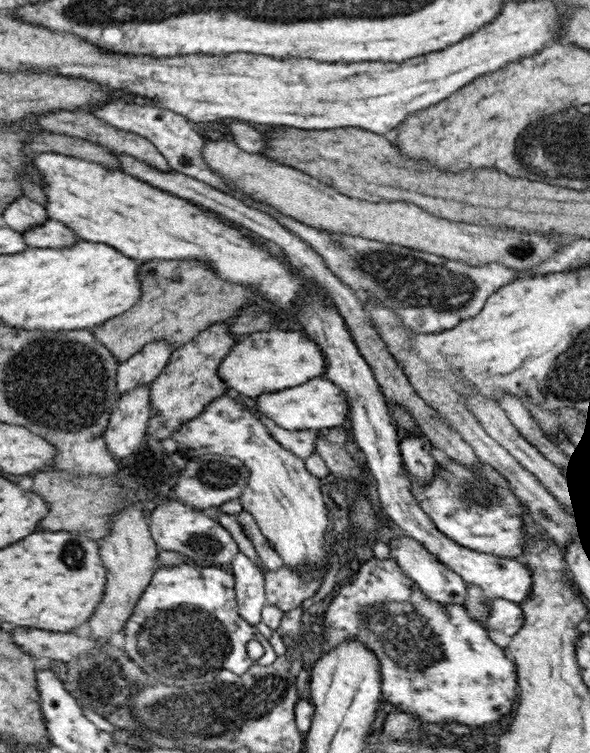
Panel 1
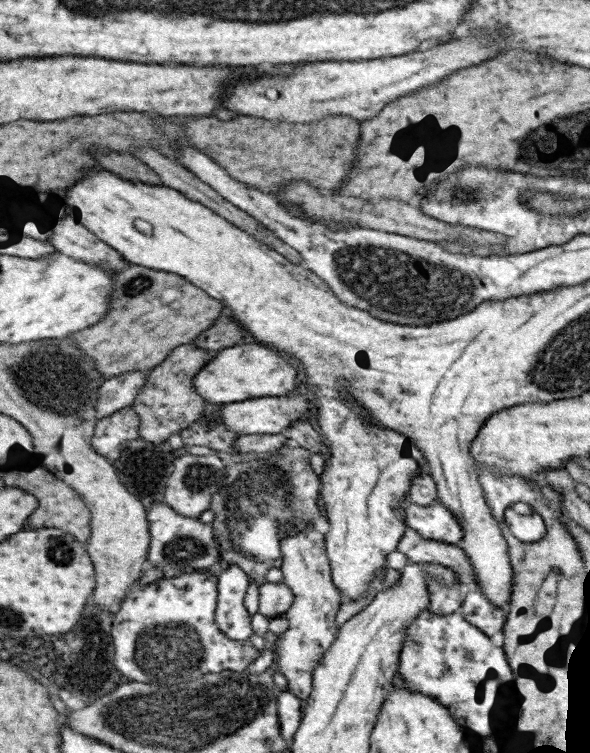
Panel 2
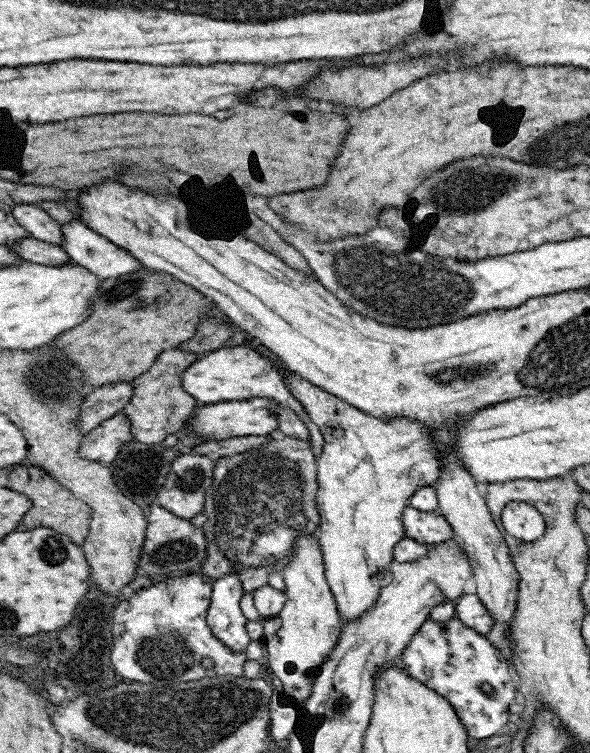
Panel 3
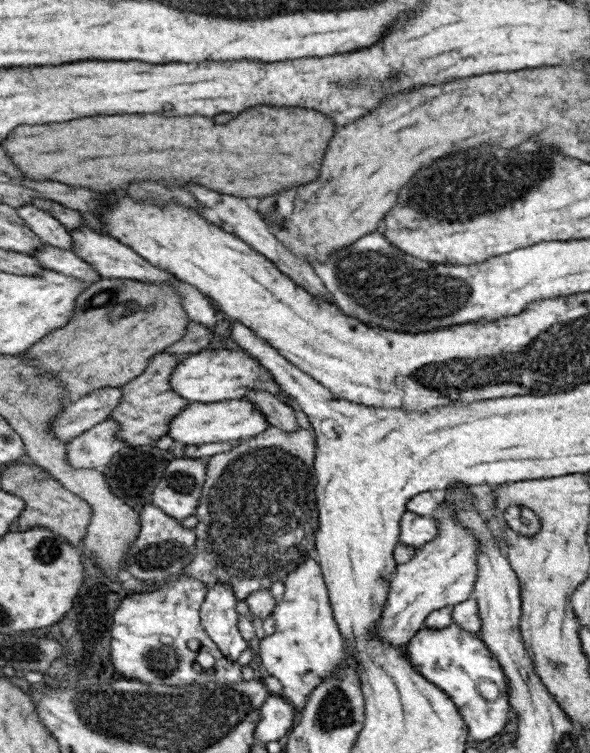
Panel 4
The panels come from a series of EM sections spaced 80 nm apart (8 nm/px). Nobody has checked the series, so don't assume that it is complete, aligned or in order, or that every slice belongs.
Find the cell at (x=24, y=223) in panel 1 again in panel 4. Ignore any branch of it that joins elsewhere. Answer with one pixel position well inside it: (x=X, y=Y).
(x=43, y=225)

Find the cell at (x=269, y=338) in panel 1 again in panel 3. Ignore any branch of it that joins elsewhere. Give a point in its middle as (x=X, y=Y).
(x=226, y=374)

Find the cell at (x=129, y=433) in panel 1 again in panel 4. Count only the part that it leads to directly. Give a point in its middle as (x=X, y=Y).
(x=93, y=449)

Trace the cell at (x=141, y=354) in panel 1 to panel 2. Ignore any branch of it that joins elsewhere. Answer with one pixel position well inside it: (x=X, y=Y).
(x=115, y=394)

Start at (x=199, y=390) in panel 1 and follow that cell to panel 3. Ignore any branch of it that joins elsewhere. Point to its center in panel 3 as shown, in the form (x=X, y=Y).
(x=159, y=407)

